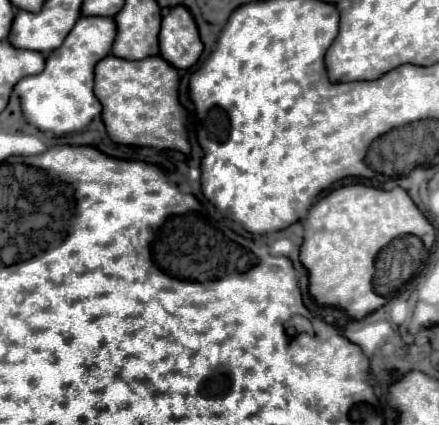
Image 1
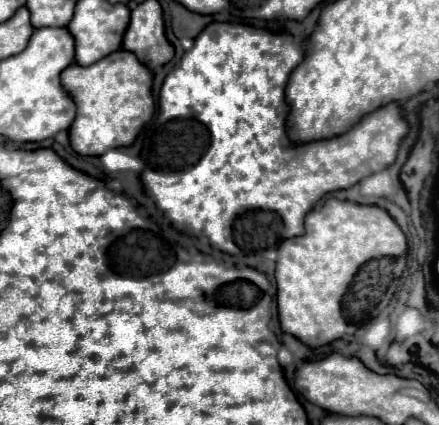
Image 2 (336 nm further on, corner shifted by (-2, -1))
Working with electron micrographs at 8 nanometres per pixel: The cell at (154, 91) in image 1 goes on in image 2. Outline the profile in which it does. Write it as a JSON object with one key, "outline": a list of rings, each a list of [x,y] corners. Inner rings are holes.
{"outline":[[[120,49],[88,67],[74,63],[62,71],[62,85],[78,107],[70,127],[70,145],[80,155],[104,155],[114,147],[132,145],[144,123],[148,123],[156,111],[152,73],[132,51]]]}

